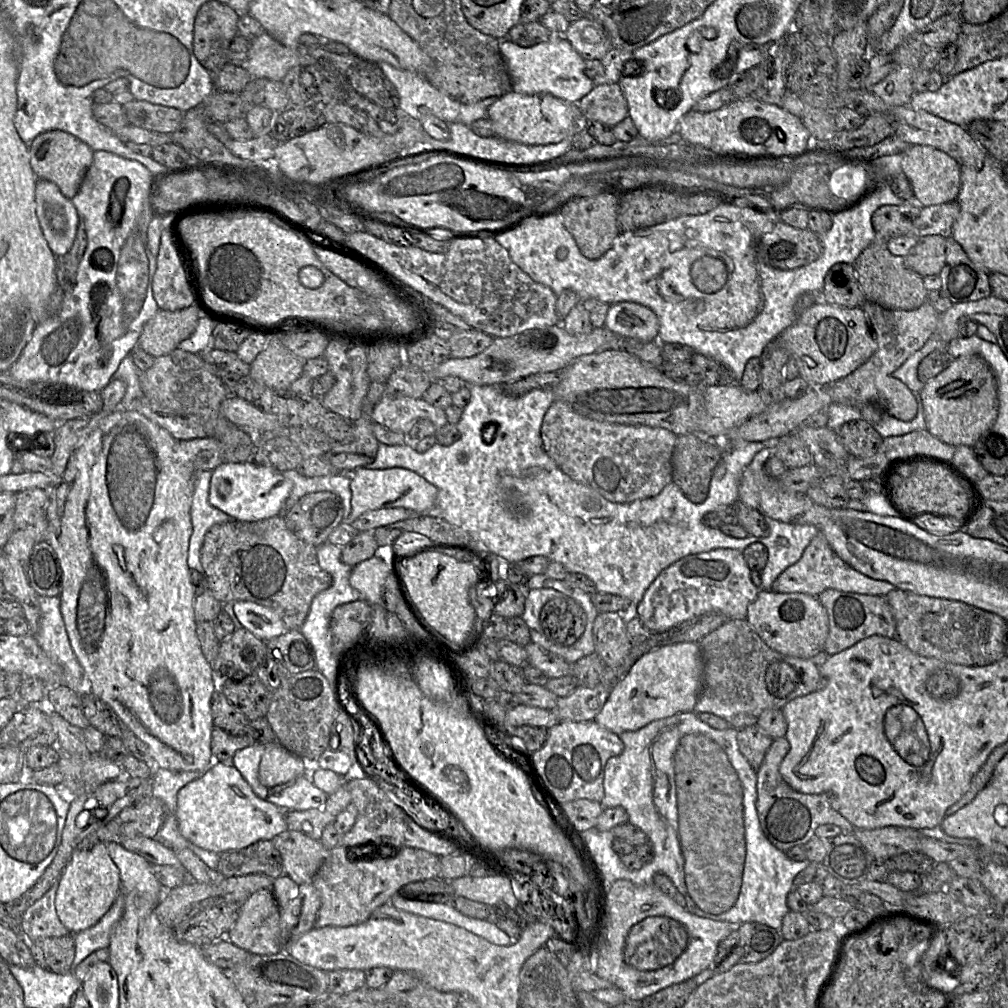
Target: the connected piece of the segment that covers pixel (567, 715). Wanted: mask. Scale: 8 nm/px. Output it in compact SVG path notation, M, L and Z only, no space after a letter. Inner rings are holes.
M597 685L596 687L583 687L578 686L569 696L566 697L558 697L557 705L555 709L550 711L555 711L557 716L559 717L560 721L574 721L574 722L588 722L594 721L597 715L600 713L602 708L604 707L606 701L609 698L611 689L603 686Z

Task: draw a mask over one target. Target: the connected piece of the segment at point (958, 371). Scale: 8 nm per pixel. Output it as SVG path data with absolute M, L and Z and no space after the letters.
M962 355L953 359L944 371L924 384L920 398L926 430L940 441L955 447L972 447L984 433L992 430L998 416L995 375L989 364L977 355Z

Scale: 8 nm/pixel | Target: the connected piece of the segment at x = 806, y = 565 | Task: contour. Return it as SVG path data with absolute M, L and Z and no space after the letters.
M818 532L804 550L799 561L782 572L773 582L770 590L777 593L802 593L810 596L818 596L825 590L885 596L895 589L897 588L888 582L869 578L853 569L837 556L825 536Z

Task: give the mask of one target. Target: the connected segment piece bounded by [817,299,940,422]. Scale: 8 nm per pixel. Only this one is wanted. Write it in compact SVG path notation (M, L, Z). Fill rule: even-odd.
M866 299L866 301L862 305L862 309L865 312L865 315L868 320L868 324L870 325L872 331L874 331L876 333L876 342L877 342L876 352L863 365L861 365L853 373L849 374L845 378L842 378L832 384L826 385L826 386L817 386L817 387L827 387L828 394L830 395L831 400L832 400L831 404L842 404L842 405L847 405L847 406L853 406L853 407L859 408L861 410L862 406L865 405L866 403L873 403L873 404L878 405L879 407L881 407L886 412L886 414L889 416L895 417L895 418L897 418L901 421L905 421L905 422L911 421L915 418L915 416L917 414L917 410L918 410L918 403L917 403L916 397L915 397L914 393L902 381L893 377L892 374L895 370L897 370L907 360L907 358L910 355L912 355L914 352L916 352L921 347L923 347L925 345L925 343L928 341L928 339L936 332L940 314L934 309L934 307L930 304L929 301L926 301L919 308L917 308L915 310L896 310L896 309L885 308L875 302L872 302L868 299Z

